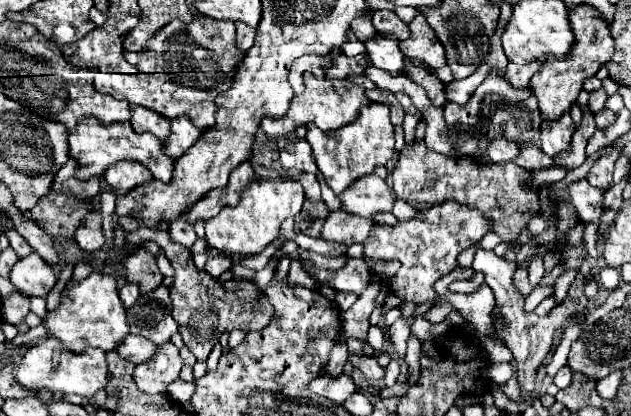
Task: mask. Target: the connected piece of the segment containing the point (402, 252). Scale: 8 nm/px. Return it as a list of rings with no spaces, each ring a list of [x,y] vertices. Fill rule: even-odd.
[[[447,201],[441,205],[435,205],[431,209],[425,209],[419,213],[419,217],[411,221],[403,221],[397,225],[379,225],[371,231],[367,241],[363,243],[365,261],[399,261],[399,271],[393,279],[393,291],[413,303],[425,303],[431,297],[431,283],[445,277],[455,269],[457,255],[475,245],[483,233],[487,233],[491,227],[491,221],[481,215],[481,211],[475,211],[471,207],[459,207],[455,201]]]

